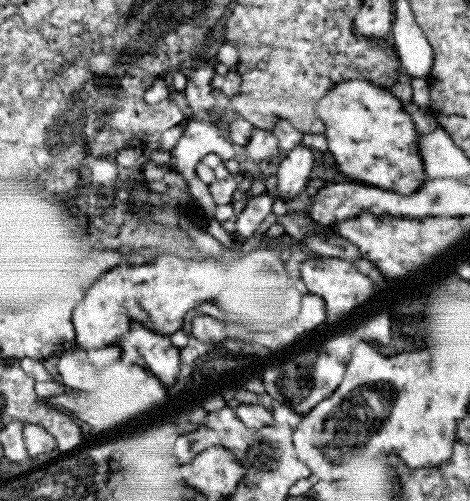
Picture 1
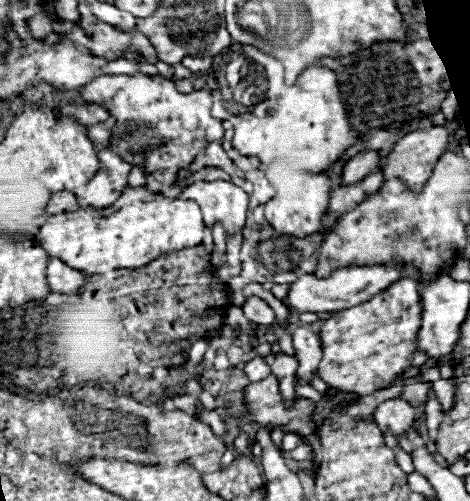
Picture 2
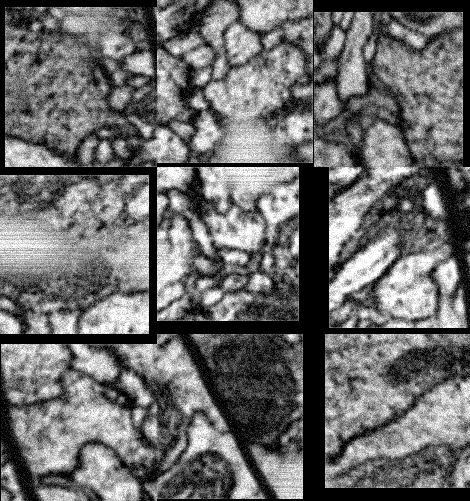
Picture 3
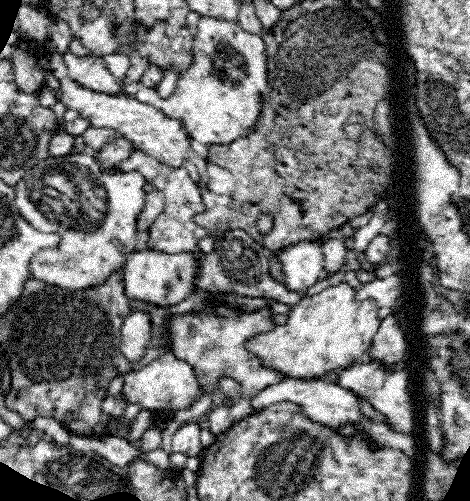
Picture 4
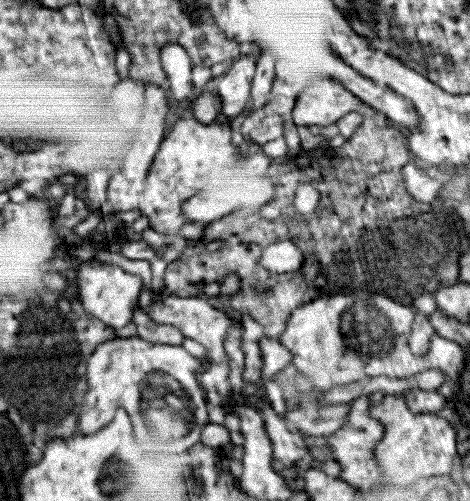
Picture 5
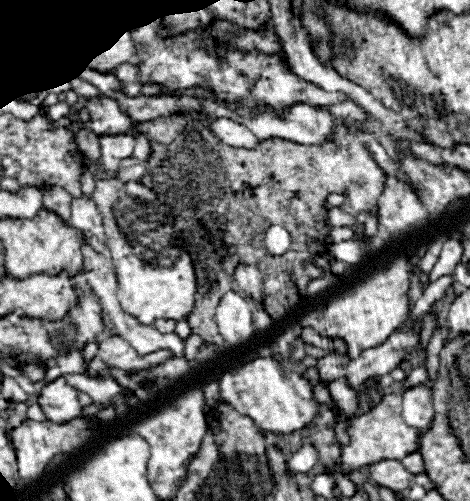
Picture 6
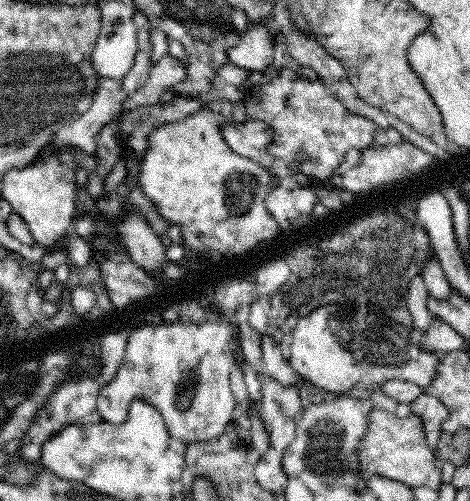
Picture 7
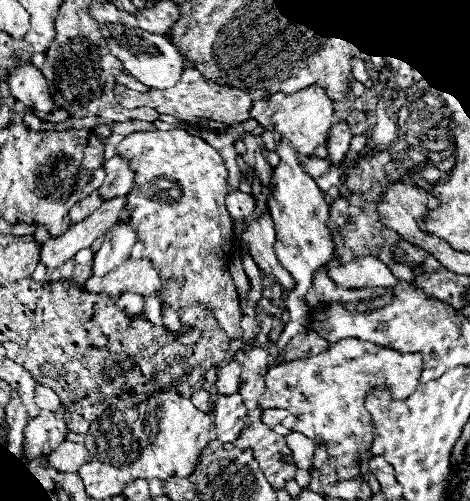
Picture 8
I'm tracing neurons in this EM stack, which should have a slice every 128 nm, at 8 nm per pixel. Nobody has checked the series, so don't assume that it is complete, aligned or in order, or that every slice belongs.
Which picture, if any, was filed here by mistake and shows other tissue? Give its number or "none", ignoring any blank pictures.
none

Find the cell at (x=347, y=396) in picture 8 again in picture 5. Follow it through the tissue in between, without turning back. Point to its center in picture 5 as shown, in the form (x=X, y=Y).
(x=113, y=375)

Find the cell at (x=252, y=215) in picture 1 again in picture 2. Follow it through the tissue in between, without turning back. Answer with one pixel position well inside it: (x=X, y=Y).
(x=257, y=310)

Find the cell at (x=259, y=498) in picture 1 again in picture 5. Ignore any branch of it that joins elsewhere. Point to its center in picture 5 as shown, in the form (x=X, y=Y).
(x=204, y=477)

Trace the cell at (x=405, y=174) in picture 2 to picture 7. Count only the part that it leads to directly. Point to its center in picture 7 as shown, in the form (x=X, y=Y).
(x=41, y=198)

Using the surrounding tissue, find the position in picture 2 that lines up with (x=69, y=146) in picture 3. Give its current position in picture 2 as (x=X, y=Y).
(x=193, y=226)

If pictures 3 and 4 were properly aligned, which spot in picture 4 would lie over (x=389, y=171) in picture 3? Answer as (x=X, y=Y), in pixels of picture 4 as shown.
(x=464, y=254)

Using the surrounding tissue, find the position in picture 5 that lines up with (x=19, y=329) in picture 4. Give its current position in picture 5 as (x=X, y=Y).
(x=32, y=412)

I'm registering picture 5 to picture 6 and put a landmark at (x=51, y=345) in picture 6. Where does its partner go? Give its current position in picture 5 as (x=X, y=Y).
(x=317, y=493)

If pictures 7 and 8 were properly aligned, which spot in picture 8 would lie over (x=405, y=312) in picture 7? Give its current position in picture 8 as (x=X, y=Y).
(x=78, y=420)

